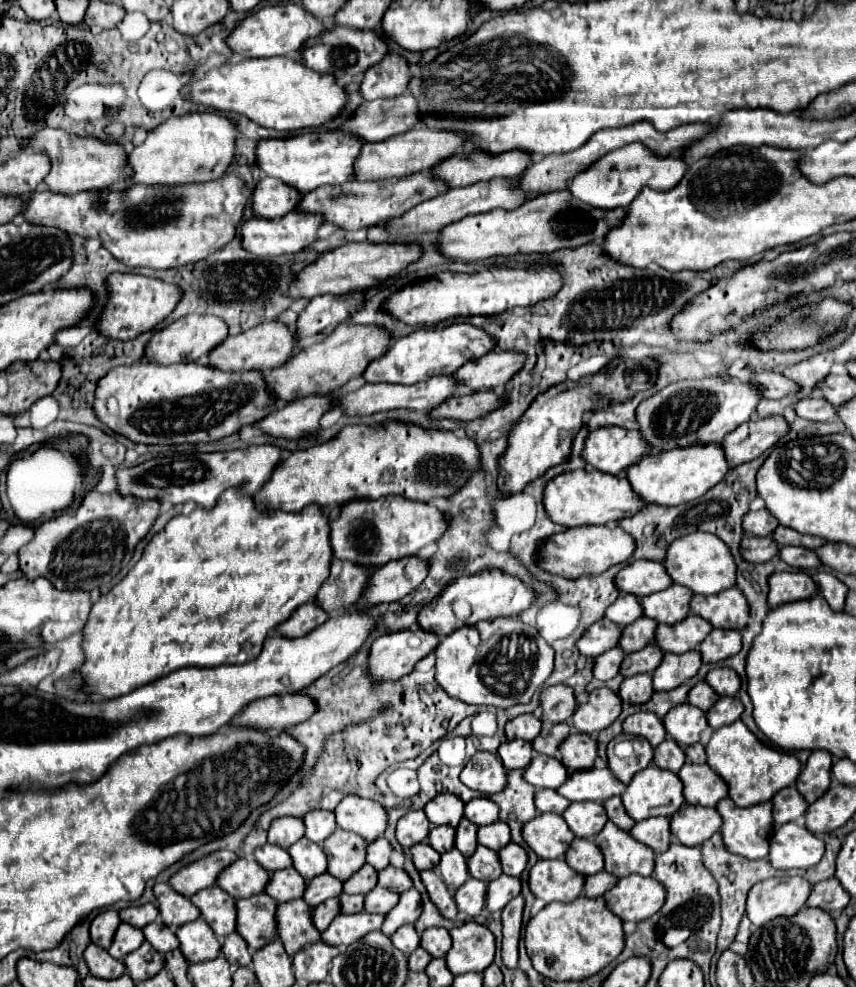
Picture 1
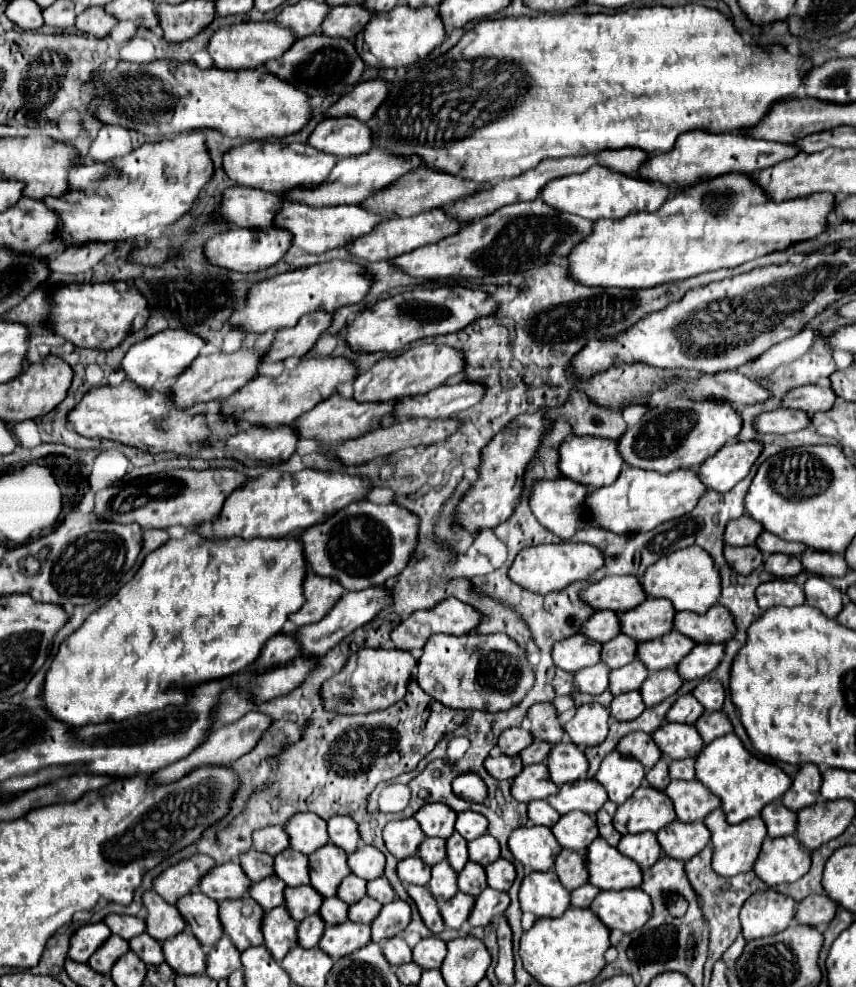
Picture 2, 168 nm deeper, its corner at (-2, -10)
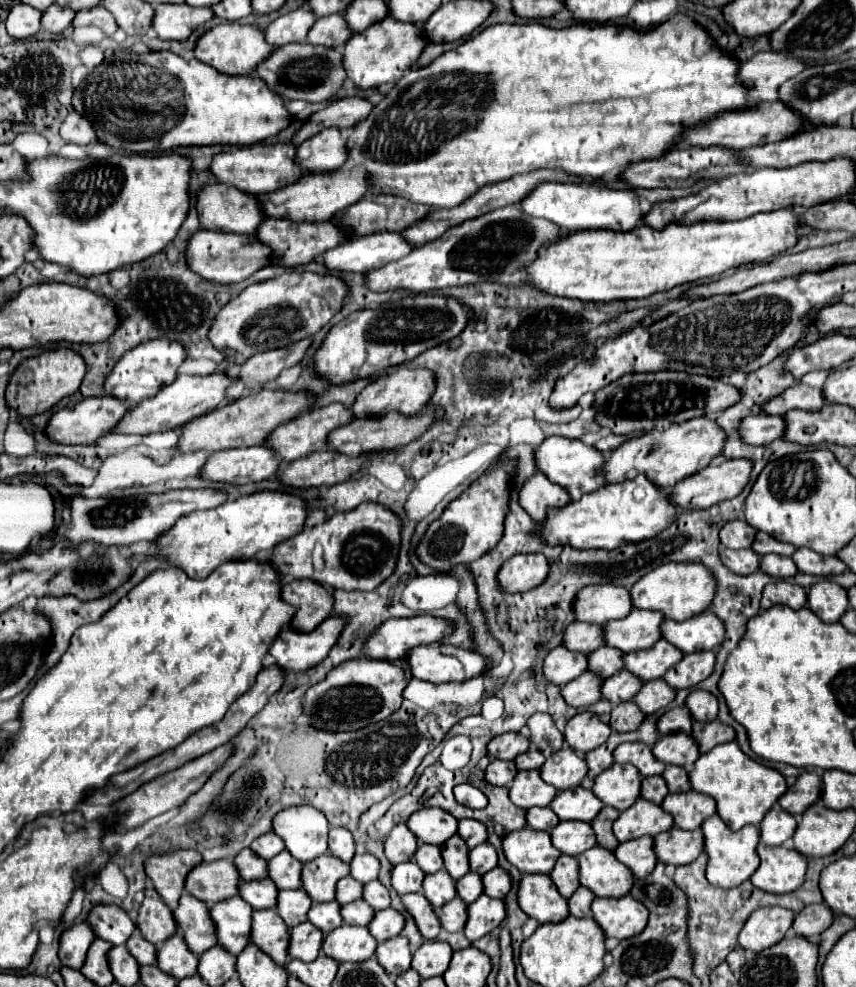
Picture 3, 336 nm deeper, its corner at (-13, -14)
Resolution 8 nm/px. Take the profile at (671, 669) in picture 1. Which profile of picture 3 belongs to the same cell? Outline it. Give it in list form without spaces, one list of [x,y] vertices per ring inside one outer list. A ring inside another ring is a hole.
[[[654,679],[650,683],[644,683],[640,693],[634,697],[634,701],[644,713],[652,715],[658,709],[664,709],[668,703],[672,703],[674,697],[676,697],[674,687],[670,687],[664,679]]]

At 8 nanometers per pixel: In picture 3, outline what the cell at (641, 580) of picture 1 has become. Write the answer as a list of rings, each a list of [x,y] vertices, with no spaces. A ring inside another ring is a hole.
[[[606,583],[606,585],[588,585],[578,591],[574,601],[574,613],[578,621],[586,623],[604,623],[610,619],[622,619],[632,609],[630,593],[624,587]]]

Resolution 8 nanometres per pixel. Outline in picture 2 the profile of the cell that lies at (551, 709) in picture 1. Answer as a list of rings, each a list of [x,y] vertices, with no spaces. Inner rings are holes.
[[[535,703],[527,711],[527,719],[531,721],[531,735],[545,743],[559,743],[563,737],[563,727],[557,719],[555,707],[551,703]]]

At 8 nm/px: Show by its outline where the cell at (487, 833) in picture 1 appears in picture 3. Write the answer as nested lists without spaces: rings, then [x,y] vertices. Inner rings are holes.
[[[482,843],[474,849],[470,849],[470,869],[484,875],[490,869],[494,869],[498,865],[498,855],[496,849],[492,847],[492,843]]]

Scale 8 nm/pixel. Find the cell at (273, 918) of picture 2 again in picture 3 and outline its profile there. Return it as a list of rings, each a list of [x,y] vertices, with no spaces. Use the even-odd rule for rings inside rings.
[[[254,911],[252,915],[252,943],[268,953],[278,965],[286,965],[286,945],[290,945],[290,929],[274,911]]]

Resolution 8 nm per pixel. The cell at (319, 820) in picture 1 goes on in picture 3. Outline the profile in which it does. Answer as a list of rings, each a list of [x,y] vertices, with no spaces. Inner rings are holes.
[[[310,805],[290,807],[274,817],[274,833],[280,835],[286,849],[304,863],[328,851],[328,829],[322,811]]]

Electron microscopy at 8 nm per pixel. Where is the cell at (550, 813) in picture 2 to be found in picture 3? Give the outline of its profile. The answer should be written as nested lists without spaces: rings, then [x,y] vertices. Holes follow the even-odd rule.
[[[532,807],[532,809],[528,809],[526,821],[528,821],[528,827],[540,829],[540,831],[550,831],[560,823],[558,815],[554,815],[554,811],[550,807]]]

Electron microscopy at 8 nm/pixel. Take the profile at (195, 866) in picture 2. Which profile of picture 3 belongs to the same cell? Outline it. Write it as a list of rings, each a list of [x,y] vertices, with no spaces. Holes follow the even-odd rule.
[[[174,851],[174,853],[150,857],[144,863],[144,867],[146,867],[146,875],[152,879],[164,903],[170,909],[174,909],[178,907],[178,899],[184,893],[186,875],[202,861],[204,859],[198,851]]]

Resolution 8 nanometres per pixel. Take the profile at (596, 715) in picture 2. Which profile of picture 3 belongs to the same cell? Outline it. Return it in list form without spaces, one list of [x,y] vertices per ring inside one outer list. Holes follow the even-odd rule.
[[[582,711],[568,721],[564,729],[564,739],[570,743],[574,751],[588,753],[606,743],[610,733],[612,733],[610,725],[602,721],[600,715],[592,711]]]

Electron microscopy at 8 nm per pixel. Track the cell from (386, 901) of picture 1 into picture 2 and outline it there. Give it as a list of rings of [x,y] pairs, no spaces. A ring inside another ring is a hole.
[[[363,897],[361,901],[349,905],[349,921],[353,923],[371,923],[371,919],[375,919],[375,915],[379,913],[379,903],[375,903],[375,899],[367,899]]]

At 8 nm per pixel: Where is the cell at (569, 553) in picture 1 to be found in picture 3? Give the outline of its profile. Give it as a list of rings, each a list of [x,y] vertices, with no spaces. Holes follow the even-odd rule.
[[[542,553],[514,555],[502,565],[498,581],[502,587],[506,587],[508,593],[522,593],[538,587],[538,583],[542,583],[548,573],[550,561]]]

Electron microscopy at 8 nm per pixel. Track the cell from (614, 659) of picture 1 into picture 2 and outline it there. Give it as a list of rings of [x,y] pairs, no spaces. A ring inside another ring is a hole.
[[[597,663],[593,667],[585,667],[573,673],[573,689],[589,695],[599,695],[607,689],[607,667],[603,663]]]

